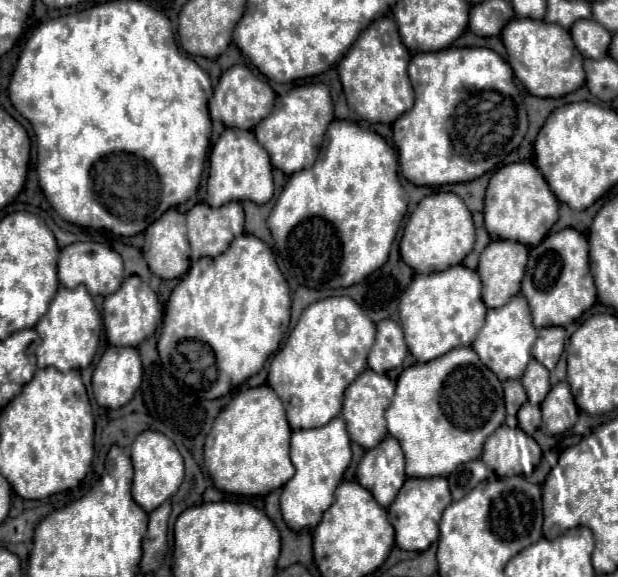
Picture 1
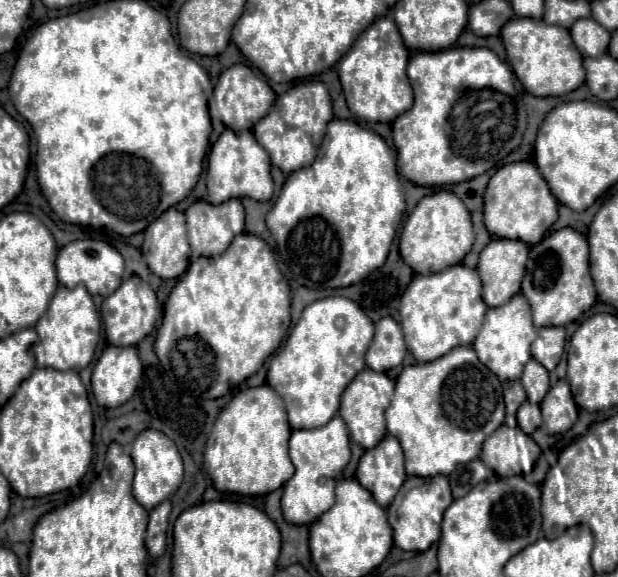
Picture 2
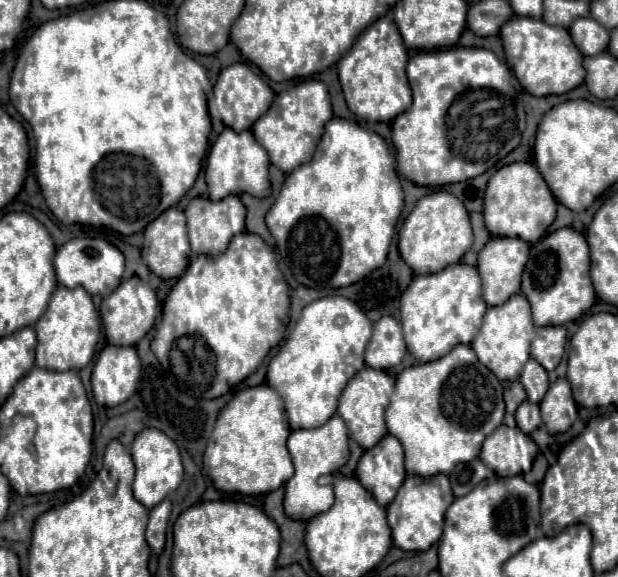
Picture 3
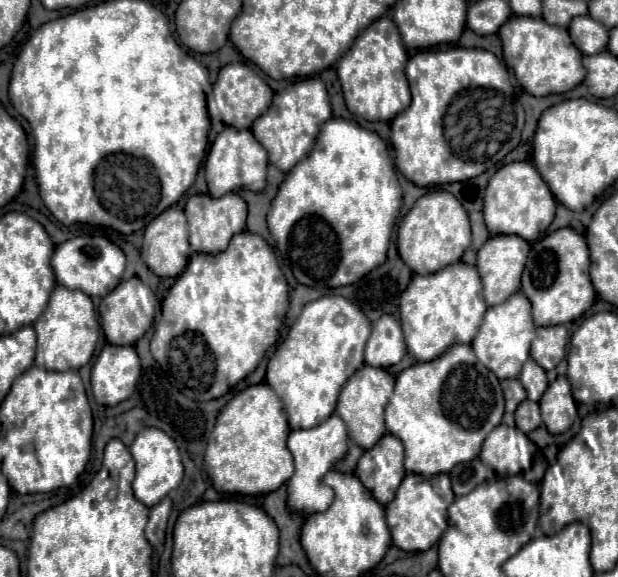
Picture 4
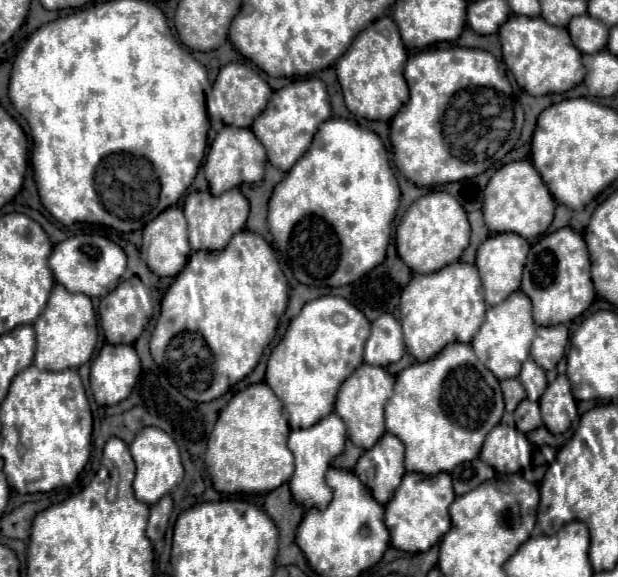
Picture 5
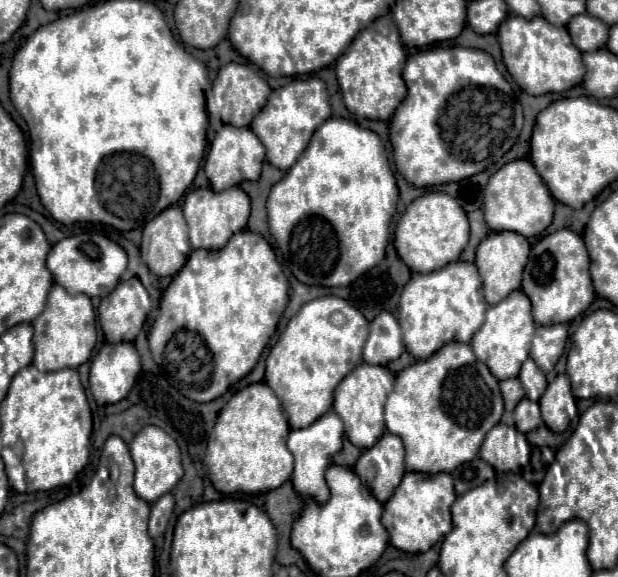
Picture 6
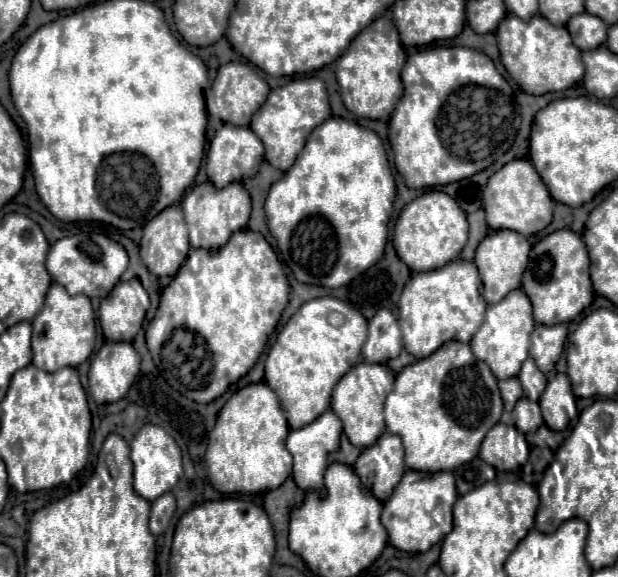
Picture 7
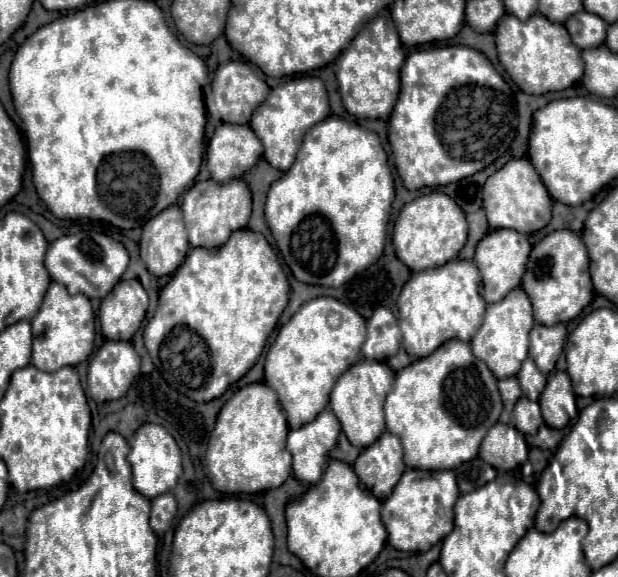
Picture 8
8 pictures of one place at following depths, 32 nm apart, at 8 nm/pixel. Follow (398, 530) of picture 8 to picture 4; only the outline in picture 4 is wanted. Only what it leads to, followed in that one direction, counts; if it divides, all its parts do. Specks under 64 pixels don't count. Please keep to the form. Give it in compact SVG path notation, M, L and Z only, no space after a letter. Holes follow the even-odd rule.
M408 474L392 504L388 504L386 510L386 520L392 532L392 544L406 550L406 552L416 552L416 550L428 550L434 546L440 536L444 534L448 526L448 506L454 502L454 492L448 480L448 474L436 474L436 476L418 476L418 474Z

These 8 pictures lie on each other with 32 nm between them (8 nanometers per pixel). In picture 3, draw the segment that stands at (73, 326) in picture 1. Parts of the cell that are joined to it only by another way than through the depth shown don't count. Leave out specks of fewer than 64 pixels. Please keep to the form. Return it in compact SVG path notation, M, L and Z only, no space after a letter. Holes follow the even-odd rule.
M58 286L52 294L48 310L34 326L38 334L36 346L36 366L50 370L80 370L92 358L100 336L100 316L94 308L94 302L84 288L64 288Z

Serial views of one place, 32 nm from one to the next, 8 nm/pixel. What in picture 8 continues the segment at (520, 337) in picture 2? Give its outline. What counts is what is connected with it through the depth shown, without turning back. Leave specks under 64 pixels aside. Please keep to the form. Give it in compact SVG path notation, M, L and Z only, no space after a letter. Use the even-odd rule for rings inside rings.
M522 288L512 290L504 300L488 304L484 324L476 332L476 348L474 348L474 336L470 340L472 354L488 364L488 368L494 372L496 378L508 378L516 376L520 370L520 364L528 356L528 336L534 328L534 316L532 316L532 304Z

